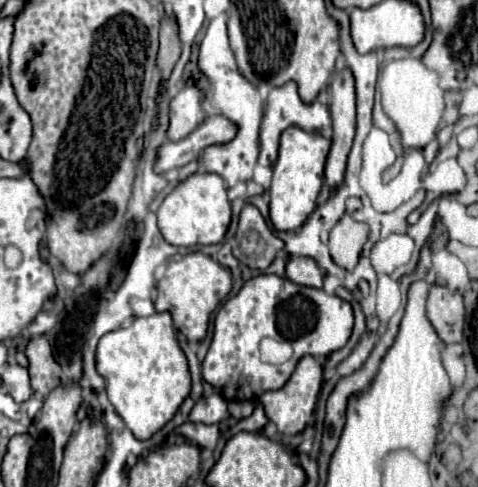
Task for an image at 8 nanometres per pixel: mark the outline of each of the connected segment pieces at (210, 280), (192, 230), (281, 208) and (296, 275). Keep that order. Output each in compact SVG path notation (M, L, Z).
M203 252L187 254L181 260L171 260L165 268L163 278L157 284L157 312L169 312L173 316L175 328L187 336L189 342L201 342L207 336L209 316L219 306L219 302L231 292L233 278L231 270L223 268L217 260L205 256Z
M193 174L183 180L159 206L159 230L173 246L217 244L223 240L231 224L231 204L227 200L227 186L217 174Z
M289 126L281 134L281 146L279 146L279 158L275 162L273 180L269 186L271 202L269 202L269 216L275 226L275 230L295 230L299 228L315 210L317 196L323 186L323 170L325 160L331 148L331 140L317 134L307 132L299 126Z
M291 258L287 262L287 272L285 276L301 286L313 286L313 288L321 288L323 286L323 270L317 266L317 262L313 258Z

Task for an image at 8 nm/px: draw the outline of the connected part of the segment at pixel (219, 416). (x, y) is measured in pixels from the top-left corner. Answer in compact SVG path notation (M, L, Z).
M221 394L203 396L189 414L191 422L203 422L203 424L219 424L225 418L229 418L229 410L227 400Z

